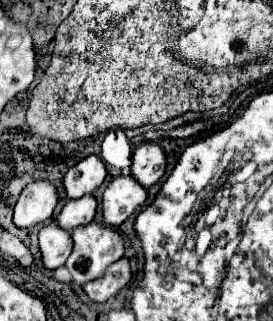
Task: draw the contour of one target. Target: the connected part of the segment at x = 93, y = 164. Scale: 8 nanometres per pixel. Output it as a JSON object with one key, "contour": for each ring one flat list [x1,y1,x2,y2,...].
{"contour":[[88,156,72,166,64,176,64,188,70,200,94,194,106,178,106,166,98,156]]}

